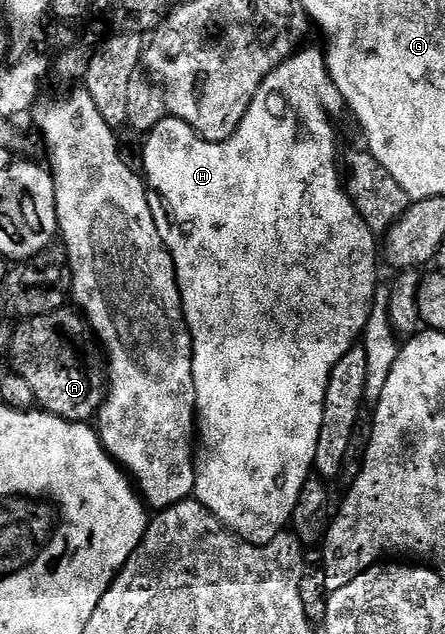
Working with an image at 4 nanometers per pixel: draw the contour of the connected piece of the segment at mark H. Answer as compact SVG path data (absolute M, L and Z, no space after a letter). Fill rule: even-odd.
M320 46L309 47L306 51L298 50L284 60L262 81L246 116L229 140L222 143L207 141L197 135L191 125L172 117L161 119L159 125L155 125L144 136L145 189L149 193L151 213L155 217L159 237L163 237L175 261L177 284L181 290L181 308L193 342L193 376L197 398L195 431L199 436L199 446L195 451L193 495L223 526L228 527L240 539L246 539L248 543L270 543L280 531L290 526L300 491L311 479L311 472L314 470L313 458L319 445L319 429L323 425L323 409L331 369L352 347L358 346L373 308L373 298L379 290L379 243L349 200L349 193L345 190L342 176L339 174L337 131L329 120L328 109L325 108L325 98L328 97L329 91L331 95L324 50Z

